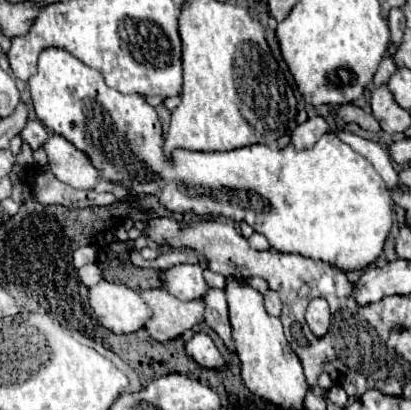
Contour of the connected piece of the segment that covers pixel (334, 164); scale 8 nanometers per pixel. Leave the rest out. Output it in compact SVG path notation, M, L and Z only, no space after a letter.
M48 47L48 49L44 49L40 53L40 59L38 59L38 71L28 79L28 85L30 85L32 103L34 103L34 111L36 111L38 119L52 133L62 135L78 151L82 151L84 155L88 155L88 159L92 161L92 165L98 171L102 171L100 173L102 179L112 181L112 183L118 183L118 185L126 187L128 191L132 191L136 195L146 195L146 193L148 195L154 195L172 213L182 213L182 215L200 217L200 219L206 219L206 217L226 217L226 219L232 219L236 223L246 221L256 233L262 233L268 239L270 247L274 247L274 249L278 249L282 253L298 253L298 255L304 255L304 257L310 257L310 259L322 259L324 263L338 265L344 271L356 271L356 269L366 267L368 263L376 261L376 257L380 255L380 251L384 247L386 235L390 233L390 227L392 227L392 199L390 199L390 191L384 185L382 177L376 173L376 169L372 167L372 163L368 159L364 159L362 155L358 155L350 145L342 143L334 133L326 133L312 149L304 149L304 151L298 151L292 143L288 143L284 149L272 149L268 145L248 145L248 147L240 147L240 149L232 149L232 151L214 151L214 153L196 153L196 151L186 151L186 149L174 149L172 155L166 157L162 153L164 151L162 123L160 123L160 117L158 117L156 109L146 101L146 97L144 95L124 95L124 93L120 93L116 89L110 89L104 83L104 77L102 77L100 71L84 65L80 59L76 59L66 49L60 49L60 47Z

